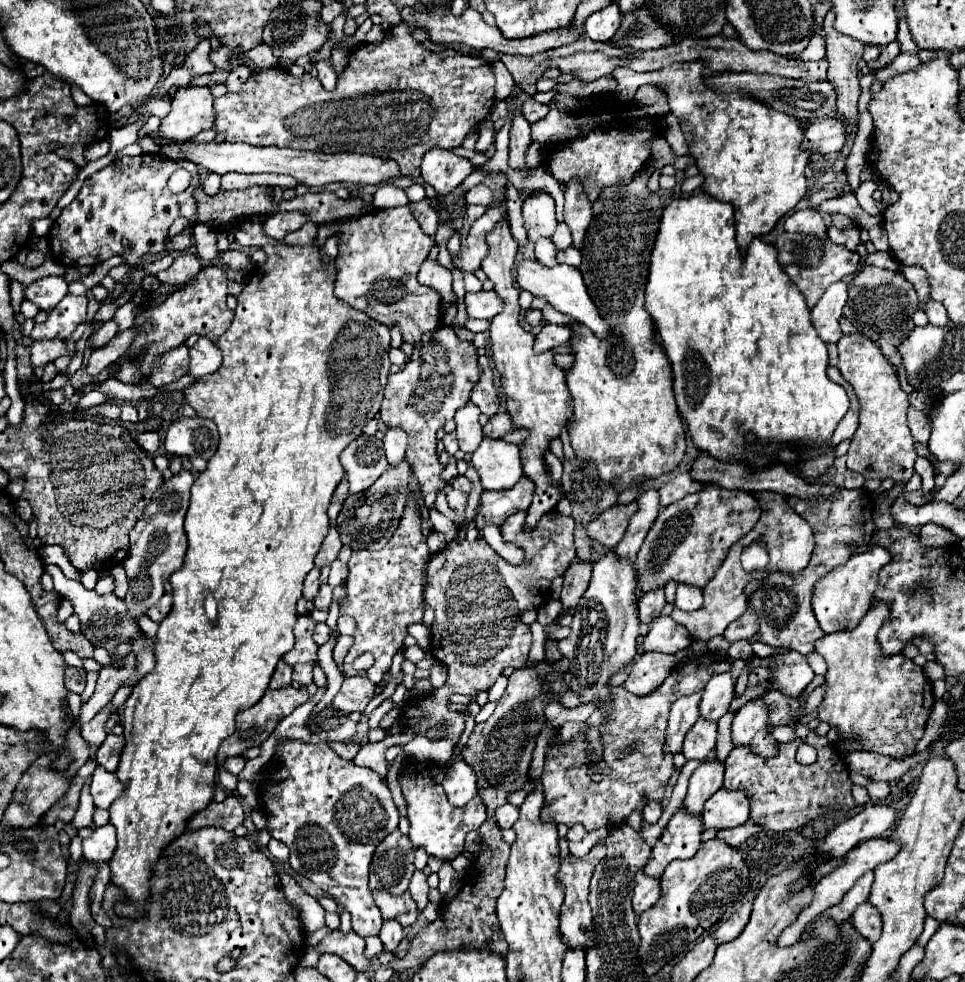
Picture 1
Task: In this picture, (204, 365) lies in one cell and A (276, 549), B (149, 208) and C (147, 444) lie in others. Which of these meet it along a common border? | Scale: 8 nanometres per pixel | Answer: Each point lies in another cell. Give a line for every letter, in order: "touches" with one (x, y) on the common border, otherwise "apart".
A: touches (220, 364)
B: apart
C: apart

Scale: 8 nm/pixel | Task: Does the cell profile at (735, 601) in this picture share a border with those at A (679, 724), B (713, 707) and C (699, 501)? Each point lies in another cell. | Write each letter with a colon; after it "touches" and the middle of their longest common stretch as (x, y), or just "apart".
A: apart
B: apart
C: touches (719, 567)

